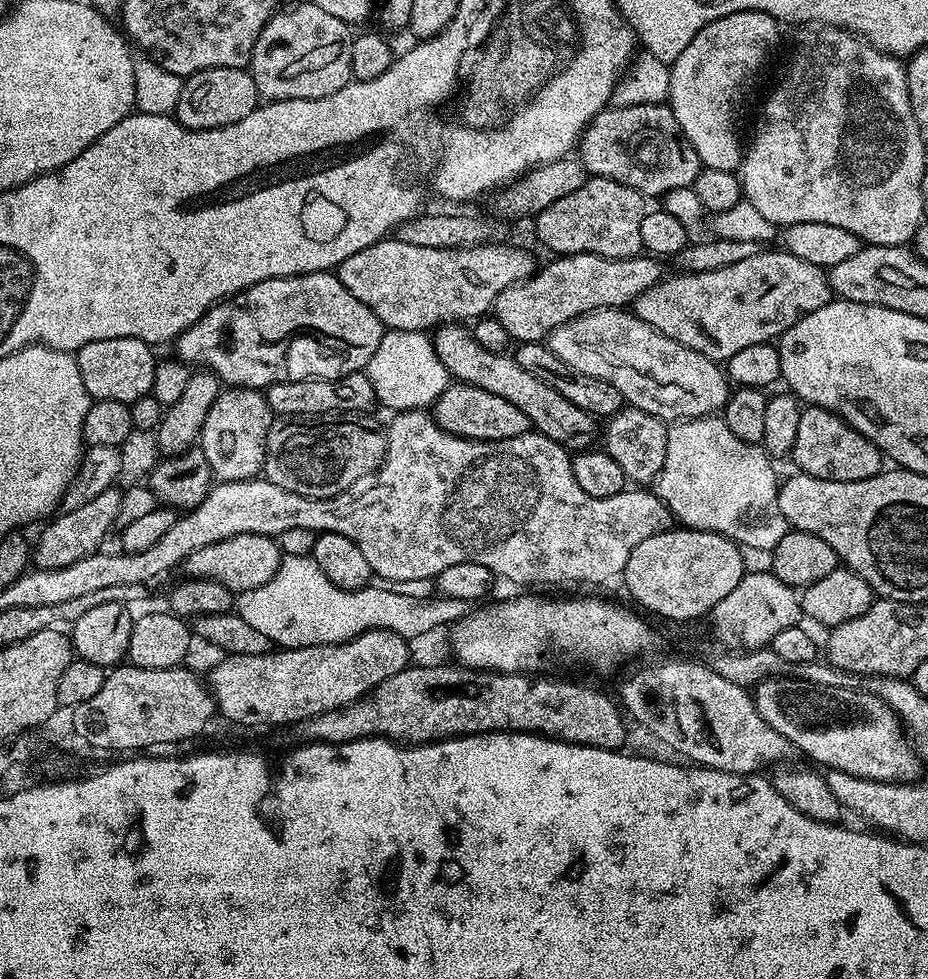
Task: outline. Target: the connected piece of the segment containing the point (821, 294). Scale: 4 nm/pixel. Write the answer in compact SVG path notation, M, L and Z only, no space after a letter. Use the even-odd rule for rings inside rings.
M761 250L742 262L706 273L675 275L661 279L659 284L646 290L646 294L631 304L631 311L642 322L654 326L654 330L666 334L666 338L674 338L674 342L682 342L682 346L690 346L690 350L698 350L698 354L717 362L727 362L731 356L738 354L738 350L746 350L746 346L775 341L801 316L826 306L834 299L825 269L802 262L802 258L794 258L794 254L783 250Z

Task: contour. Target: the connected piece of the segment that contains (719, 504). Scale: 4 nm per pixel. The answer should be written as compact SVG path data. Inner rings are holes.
M719 415L699 416L693 420L673 423L669 427L666 462L654 481L654 491L683 527L717 532L745 549L753 548L756 552L768 554L790 530L788 519L780 513L776 504L778 479L772 464L773 457L760 444L742 442L742 438L735 437L730 426L726 426Z

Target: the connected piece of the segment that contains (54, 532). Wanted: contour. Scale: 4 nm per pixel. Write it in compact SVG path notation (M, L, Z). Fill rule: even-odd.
M110 487L96 498L91 498L84 506L68 512L61 511L55 518L49 519L40 532L40 541L35 541L34 544L35 563L41 568L61 568L74 566L74 562L82 562L82 558L93 556L103 545L100 543L103 542L104 535L113 531L118 510L122 506L120 494L119 487Z

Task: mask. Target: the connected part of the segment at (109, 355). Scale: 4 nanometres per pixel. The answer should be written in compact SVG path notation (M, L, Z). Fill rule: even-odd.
M136 336L130 338L106 338L98 342L86 342L75 352L78 374L82 374L82 386L86 386L93 400L113 400L131 405L138 398L149 395L154 382L154 366L158 359L153 345Z

